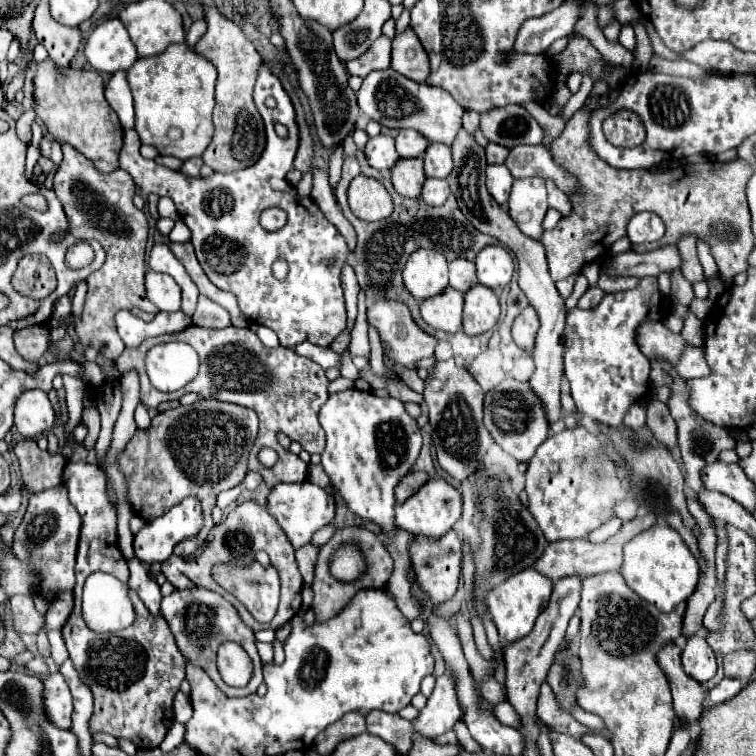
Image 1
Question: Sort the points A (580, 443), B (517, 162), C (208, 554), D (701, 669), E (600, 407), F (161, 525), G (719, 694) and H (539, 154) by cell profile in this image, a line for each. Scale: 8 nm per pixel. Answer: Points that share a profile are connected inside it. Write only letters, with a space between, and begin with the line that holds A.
A
B H
C
D
E
F
G

